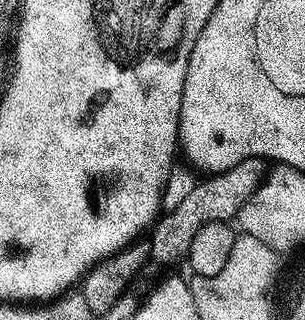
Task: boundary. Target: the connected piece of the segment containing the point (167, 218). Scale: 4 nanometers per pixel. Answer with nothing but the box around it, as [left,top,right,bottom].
[147,158,266,264]

